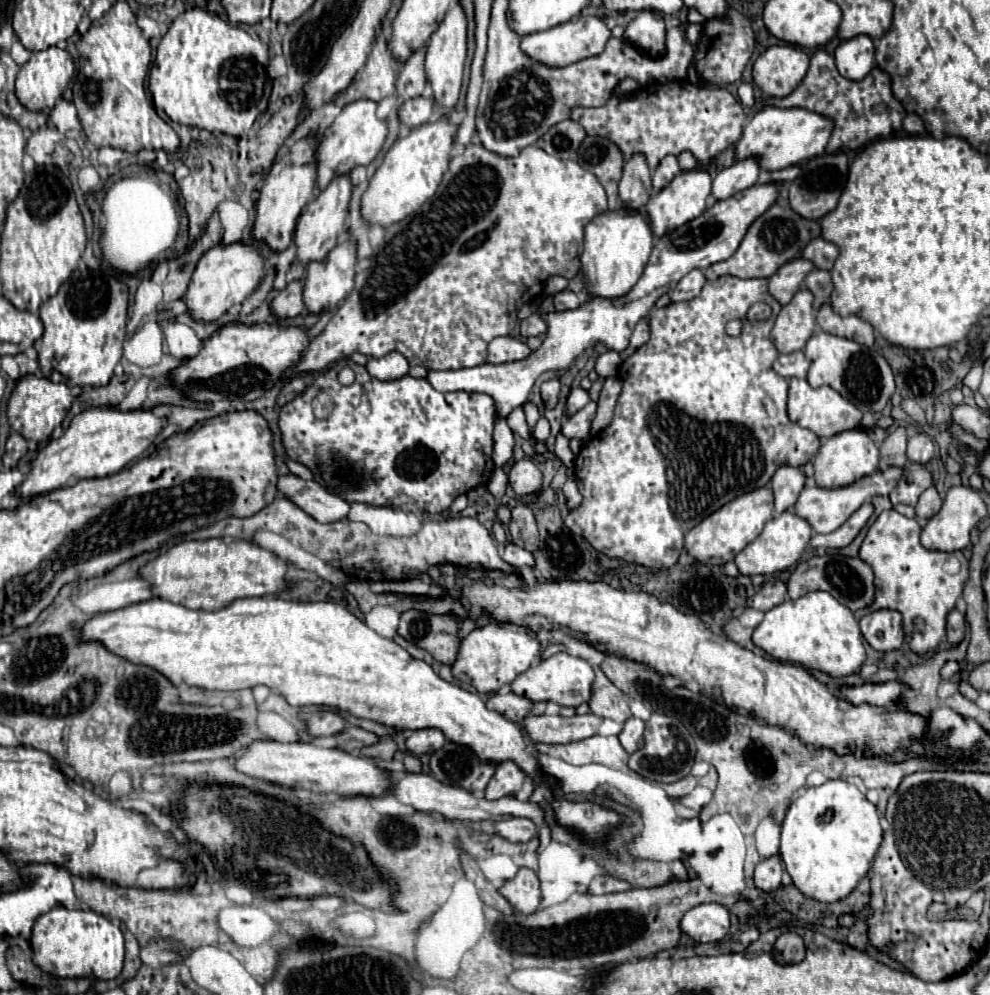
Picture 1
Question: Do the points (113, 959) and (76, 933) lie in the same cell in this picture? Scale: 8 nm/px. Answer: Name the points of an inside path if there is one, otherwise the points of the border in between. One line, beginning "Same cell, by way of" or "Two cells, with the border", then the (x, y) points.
Same cell, by way of (111, 952)

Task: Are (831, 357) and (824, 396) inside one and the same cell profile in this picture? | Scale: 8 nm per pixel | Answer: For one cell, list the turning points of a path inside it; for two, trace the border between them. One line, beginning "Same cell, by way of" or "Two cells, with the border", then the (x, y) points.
Two cells, with the border (806, 378), (811, 387), (832, 387), (835, 391), (839, 392), (839, 395), (847, 399), (849, 403), (855, 404), (855, 407), (864, 412)

